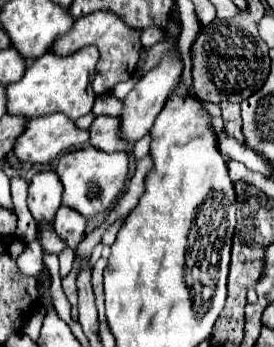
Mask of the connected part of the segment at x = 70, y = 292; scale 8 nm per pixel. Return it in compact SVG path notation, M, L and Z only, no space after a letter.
M79 264L73 266L73 270L63 278L63 292L67 294L67 300L71 306L77 306L77 286L75 286L75 276L79 272Z

